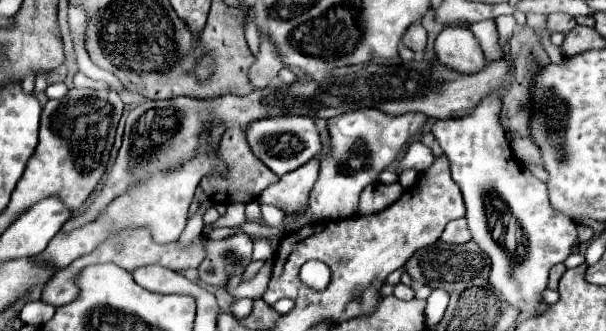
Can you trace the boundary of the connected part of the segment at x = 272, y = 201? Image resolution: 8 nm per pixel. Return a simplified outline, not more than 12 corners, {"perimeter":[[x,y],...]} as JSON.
{"perimeter":[[311,158],[279,178],[261,204],[285,214],[307,210],[319,160]]}

